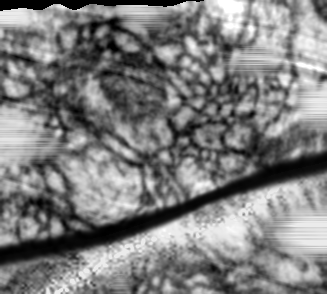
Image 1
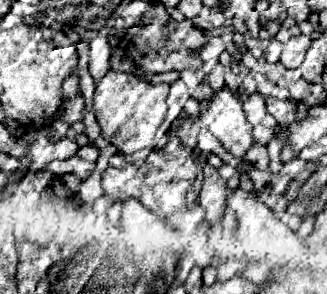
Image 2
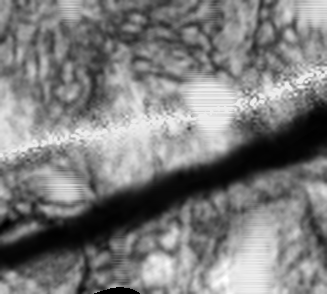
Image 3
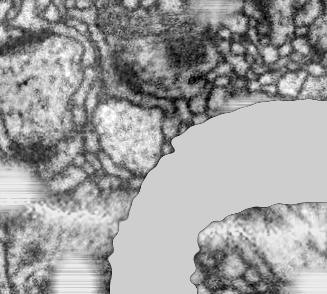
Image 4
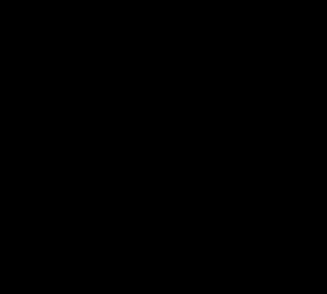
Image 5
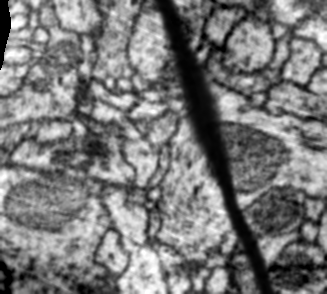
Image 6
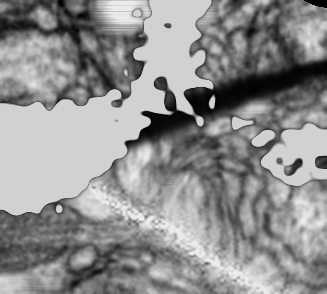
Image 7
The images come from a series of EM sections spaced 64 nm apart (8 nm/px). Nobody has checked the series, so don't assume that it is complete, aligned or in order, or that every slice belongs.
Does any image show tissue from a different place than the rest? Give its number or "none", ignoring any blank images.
6

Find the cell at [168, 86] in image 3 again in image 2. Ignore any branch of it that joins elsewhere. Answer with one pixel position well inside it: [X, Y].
[212, 51]

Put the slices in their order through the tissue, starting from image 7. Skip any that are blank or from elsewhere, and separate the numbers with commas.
7, 1, 4, 2, 3

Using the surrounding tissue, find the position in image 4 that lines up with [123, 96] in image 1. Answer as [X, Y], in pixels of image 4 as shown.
[179, 59]

